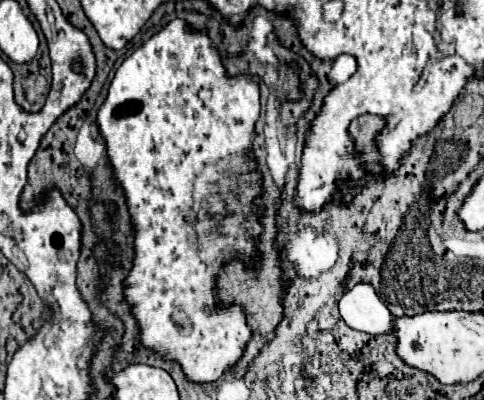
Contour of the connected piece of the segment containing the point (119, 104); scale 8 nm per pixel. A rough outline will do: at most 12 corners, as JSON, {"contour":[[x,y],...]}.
{"contour":[[174,18],[98,110],[134,224],[138,344],[194,384],[252,328],[208,218],[254,257],[260,78]]}

